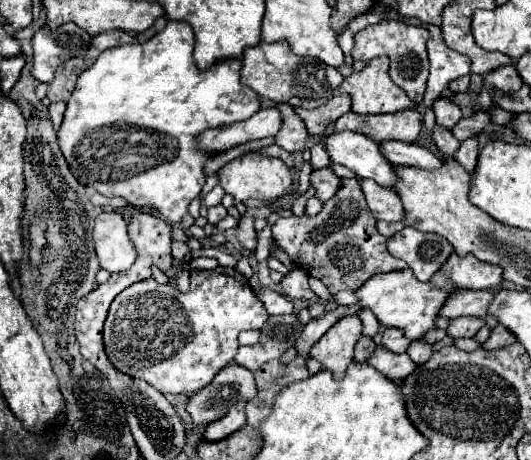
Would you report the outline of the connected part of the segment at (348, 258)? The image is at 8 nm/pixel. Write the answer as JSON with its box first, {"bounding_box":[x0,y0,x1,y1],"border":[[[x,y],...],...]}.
{"bounding_box":[271,179,407,295],"border":[[[343,179],[339,193],[325,201],[319,215],[291,215],[287,219],[279,219],[271,229],[273,239],[287,251],[291,261],[309,271],[309,275],[321,279],[331,295],[337,295],[343,289],[357,291],[377,273],[407,269],[407,263],[395,259],[387,251],[387,237],[379,235],[375,223],[377,221],[365,203],[365,195],[357,179]]]}

